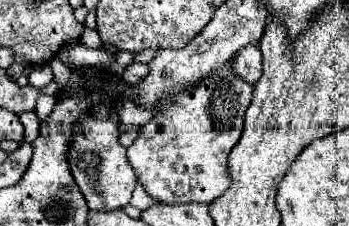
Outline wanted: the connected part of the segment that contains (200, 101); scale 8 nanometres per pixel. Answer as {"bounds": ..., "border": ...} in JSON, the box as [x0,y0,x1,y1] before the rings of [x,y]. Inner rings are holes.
{"bounds":[127,64,253,204],"border":[[[231,64],[221,66],[213,72],[215,78],[207,78],[193,90],[177,92],[173,98],[161,100],[157,114],[151,118],[149,124],[141,126],[141,134],[137,140],[127,148],[127,158],[131,166],[137,170],[139,182],[145,186],[147,194],[163,204],[187,204],[187,202],[201,202],[211,204],[229,188],[227,176],[227,156],[231,148],[239,142],[243,130],[243,116],[251,102],[253,86],[239,80],[231,72]]]}

